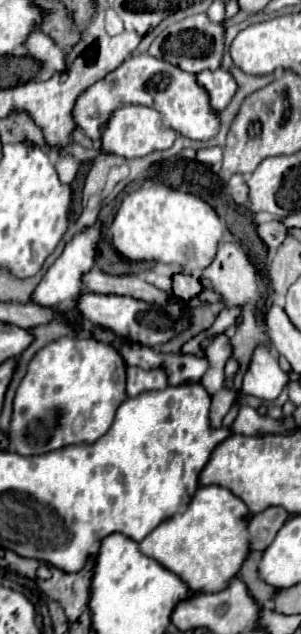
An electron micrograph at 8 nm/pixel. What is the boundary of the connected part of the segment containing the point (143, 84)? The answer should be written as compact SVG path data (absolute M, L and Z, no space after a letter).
M150 54L128 56L106 78L92 84L76 102L74 120L86 136L96 140L100 138L100 126L108 120L108 114L124 104L142 104L158 110L168 128L190 140L208 142L220 130L220 114L212 110L208 90L196 80L196 76Z

